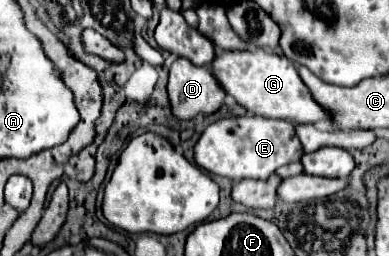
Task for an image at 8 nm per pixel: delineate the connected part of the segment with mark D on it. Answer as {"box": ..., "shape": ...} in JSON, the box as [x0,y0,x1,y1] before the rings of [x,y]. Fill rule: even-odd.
{"box":[167,58,225,120],"shape":[[[177,58],[169,68],[167,84],[173,114],[181,120],[197,114],[213,114],[225,102],[225,90],[205,66],[195,66],[187,58]]]}

